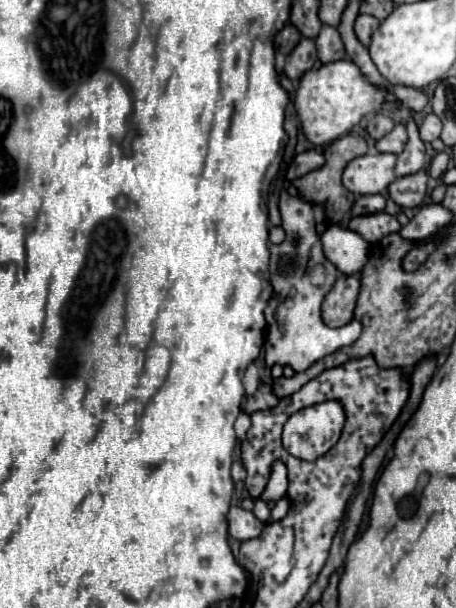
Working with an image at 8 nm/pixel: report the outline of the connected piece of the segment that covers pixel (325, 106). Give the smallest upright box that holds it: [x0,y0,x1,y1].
[295,59,429,145]

